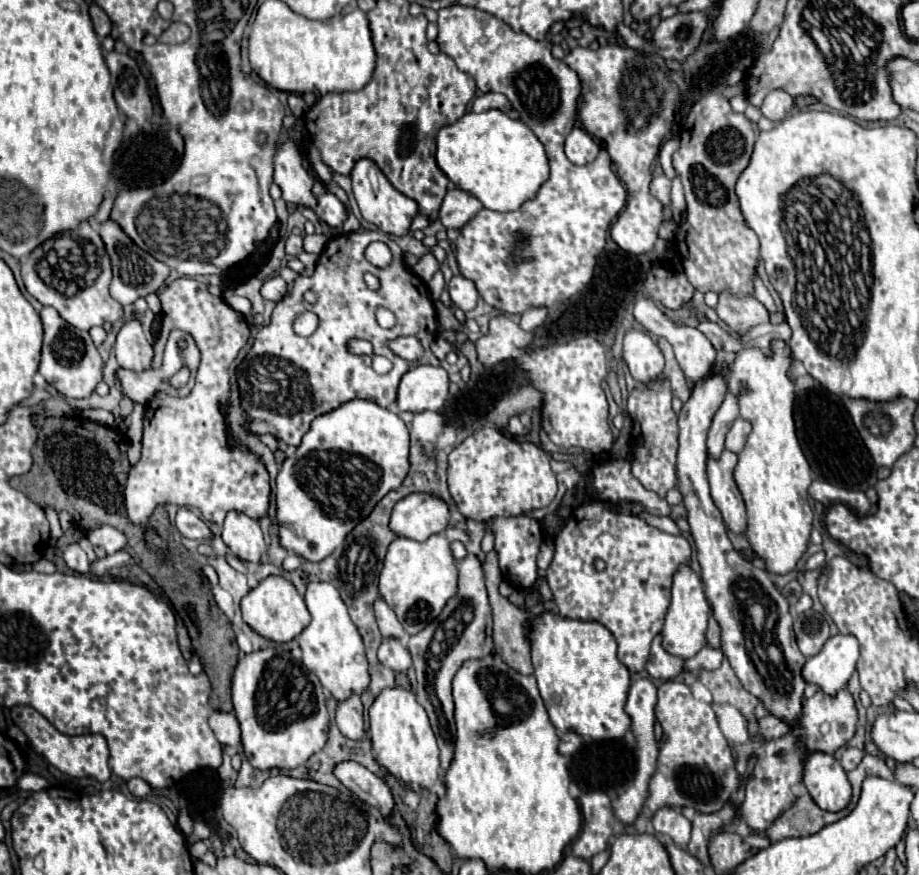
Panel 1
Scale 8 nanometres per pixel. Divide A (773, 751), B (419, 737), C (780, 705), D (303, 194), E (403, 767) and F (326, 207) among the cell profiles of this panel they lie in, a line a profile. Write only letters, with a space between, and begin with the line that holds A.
A
B E
C
D
F

